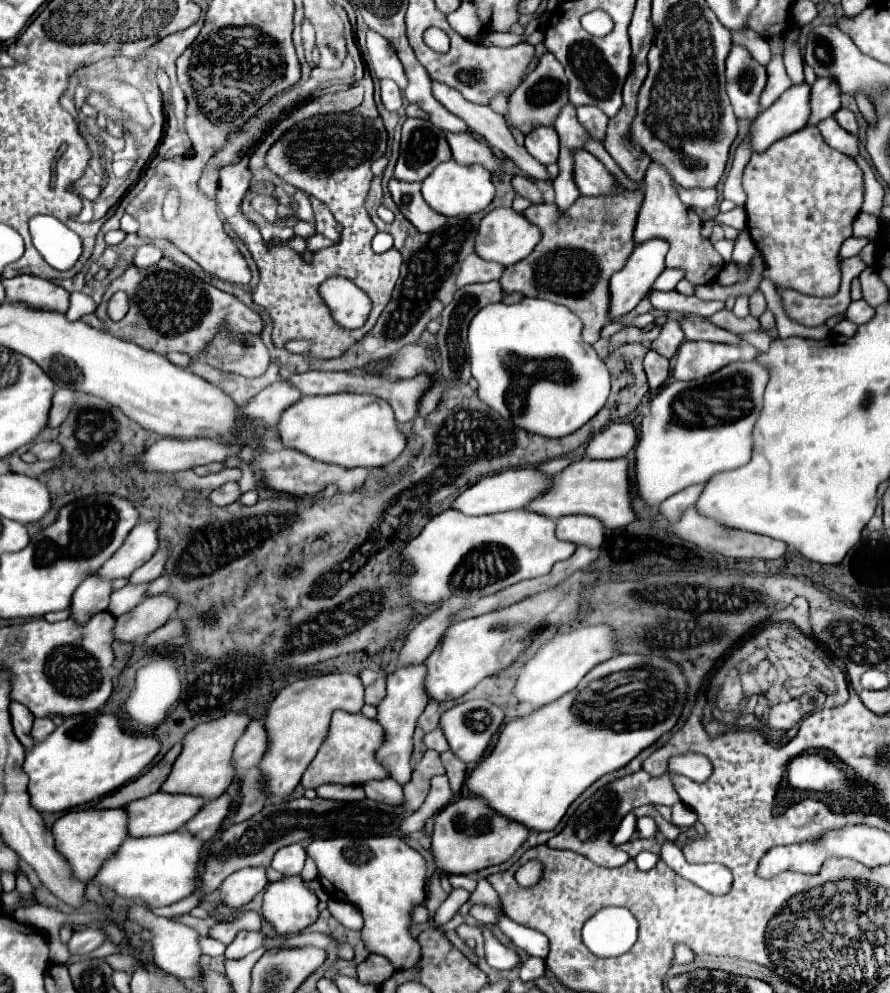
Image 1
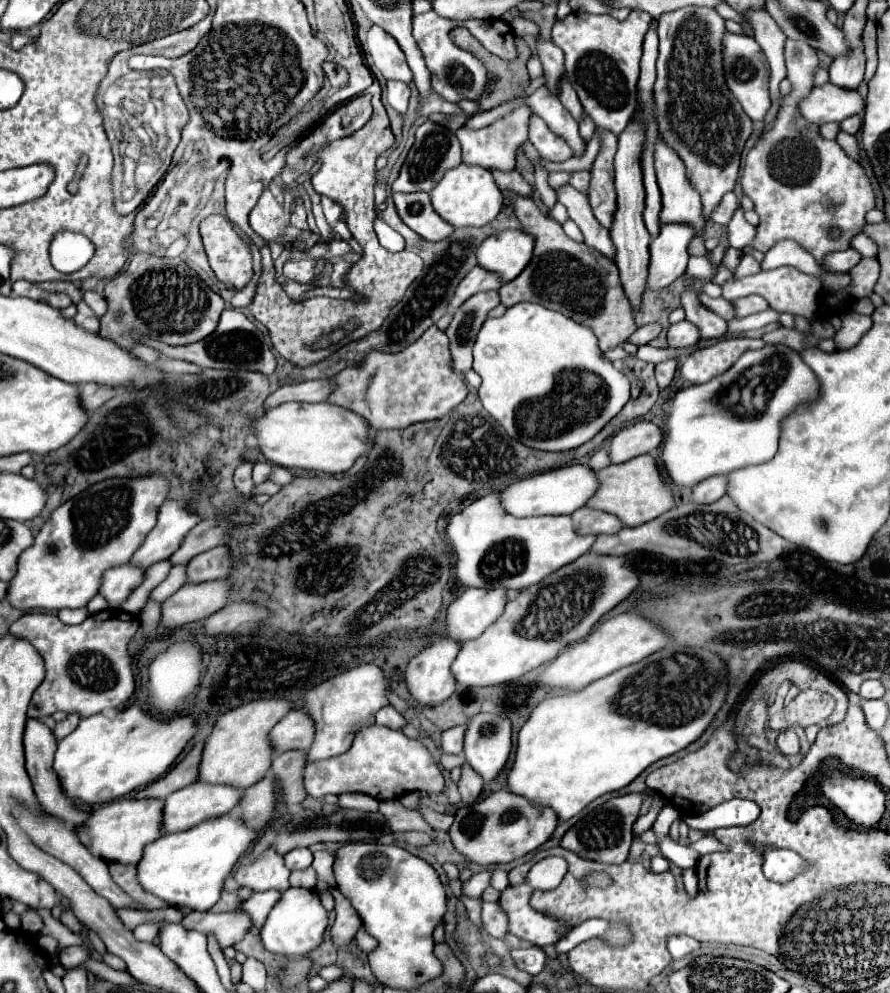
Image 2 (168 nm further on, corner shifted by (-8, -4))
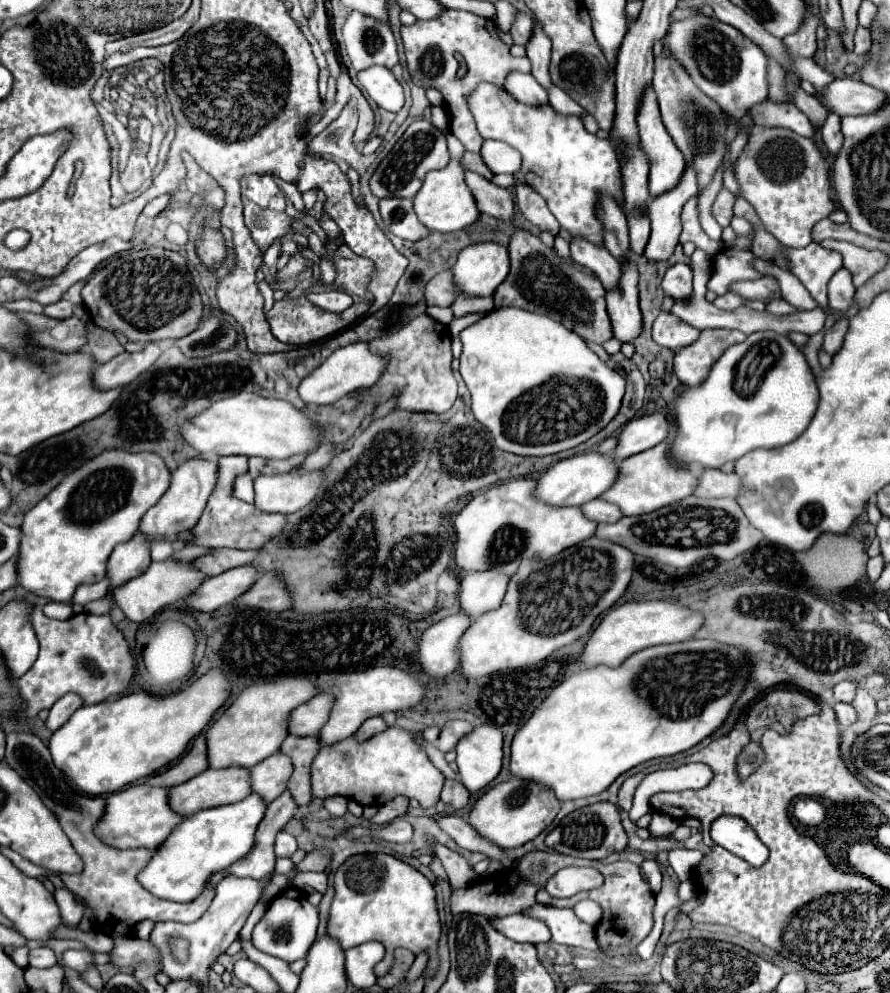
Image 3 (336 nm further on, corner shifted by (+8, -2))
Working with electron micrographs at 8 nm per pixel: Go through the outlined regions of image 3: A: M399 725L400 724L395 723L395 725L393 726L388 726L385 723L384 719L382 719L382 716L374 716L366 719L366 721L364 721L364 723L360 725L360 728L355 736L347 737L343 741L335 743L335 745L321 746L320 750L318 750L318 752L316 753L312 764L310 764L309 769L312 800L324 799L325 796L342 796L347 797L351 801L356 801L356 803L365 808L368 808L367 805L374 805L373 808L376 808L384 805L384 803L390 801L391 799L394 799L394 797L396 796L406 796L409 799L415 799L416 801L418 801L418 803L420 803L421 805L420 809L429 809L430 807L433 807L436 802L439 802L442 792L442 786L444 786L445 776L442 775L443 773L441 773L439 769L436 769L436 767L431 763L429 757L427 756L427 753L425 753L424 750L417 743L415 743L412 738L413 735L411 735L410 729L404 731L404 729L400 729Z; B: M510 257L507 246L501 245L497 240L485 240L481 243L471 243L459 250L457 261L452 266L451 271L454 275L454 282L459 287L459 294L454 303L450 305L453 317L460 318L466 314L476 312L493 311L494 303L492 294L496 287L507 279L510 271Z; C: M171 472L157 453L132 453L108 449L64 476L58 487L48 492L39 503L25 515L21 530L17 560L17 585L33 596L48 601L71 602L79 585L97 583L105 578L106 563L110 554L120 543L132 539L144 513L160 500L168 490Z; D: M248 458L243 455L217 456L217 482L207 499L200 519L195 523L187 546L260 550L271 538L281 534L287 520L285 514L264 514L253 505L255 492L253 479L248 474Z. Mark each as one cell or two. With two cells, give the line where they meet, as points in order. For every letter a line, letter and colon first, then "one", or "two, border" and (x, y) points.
A: two, border (389, 726), (370, 737), (354, 738)
B: two, border (460, 293), (476, 295), (491, 296)
C: one
D: two, border (246, 472), (242, 473), (233, 483), (233, 493), (238, 498), (252, 504)

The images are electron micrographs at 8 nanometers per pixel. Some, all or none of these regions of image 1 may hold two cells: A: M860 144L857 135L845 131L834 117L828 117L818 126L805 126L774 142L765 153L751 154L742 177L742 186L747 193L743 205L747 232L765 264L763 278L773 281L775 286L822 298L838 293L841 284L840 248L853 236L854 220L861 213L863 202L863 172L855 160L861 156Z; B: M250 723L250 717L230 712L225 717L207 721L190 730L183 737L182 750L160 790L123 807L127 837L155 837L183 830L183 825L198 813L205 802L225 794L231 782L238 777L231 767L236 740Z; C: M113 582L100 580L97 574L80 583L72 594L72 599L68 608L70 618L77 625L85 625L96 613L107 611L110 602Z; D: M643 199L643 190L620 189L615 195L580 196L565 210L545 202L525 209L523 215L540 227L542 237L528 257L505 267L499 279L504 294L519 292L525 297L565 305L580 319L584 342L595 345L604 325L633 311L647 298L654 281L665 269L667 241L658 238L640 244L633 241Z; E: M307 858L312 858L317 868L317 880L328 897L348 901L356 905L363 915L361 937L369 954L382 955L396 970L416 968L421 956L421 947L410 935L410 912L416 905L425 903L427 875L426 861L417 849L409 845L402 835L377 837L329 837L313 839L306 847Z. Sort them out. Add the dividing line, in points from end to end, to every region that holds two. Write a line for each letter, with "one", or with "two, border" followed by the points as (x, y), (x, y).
A: two, border (817, 126), (821, 137), (831, 148), (854, 158)
B: two, border (159, 790), (169, 793), (191, 794), (199, 796), (205, 801)
C: one
D: two, border (635, 244), (627, 261), (609, 278), (607, 316), (610, 320)
E: one

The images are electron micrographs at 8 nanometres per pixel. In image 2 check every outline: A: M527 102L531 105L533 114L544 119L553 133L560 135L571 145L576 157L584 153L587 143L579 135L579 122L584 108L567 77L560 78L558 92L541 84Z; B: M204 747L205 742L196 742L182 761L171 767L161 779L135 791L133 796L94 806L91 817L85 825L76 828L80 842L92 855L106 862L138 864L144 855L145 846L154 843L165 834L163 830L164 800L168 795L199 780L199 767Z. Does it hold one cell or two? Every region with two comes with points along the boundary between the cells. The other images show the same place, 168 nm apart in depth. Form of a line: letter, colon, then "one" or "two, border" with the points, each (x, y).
A: two, border (557, 92), (563, 106), (579, 121)
B: two, border (133, 796), (136, 798), (156, 797), (163, 800)

